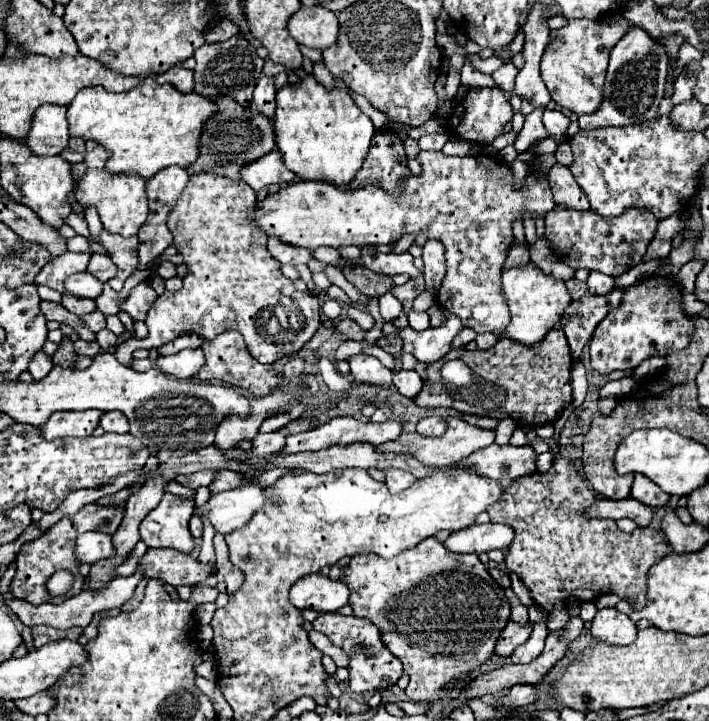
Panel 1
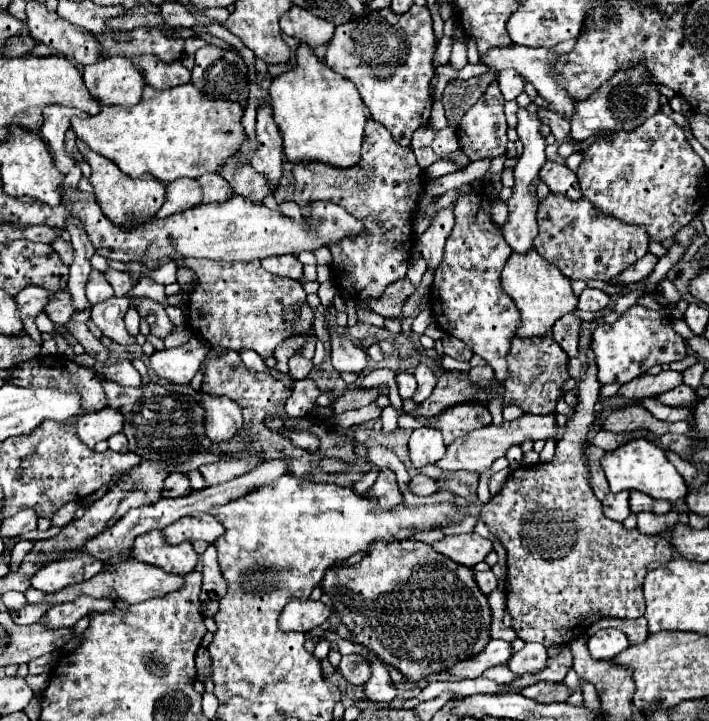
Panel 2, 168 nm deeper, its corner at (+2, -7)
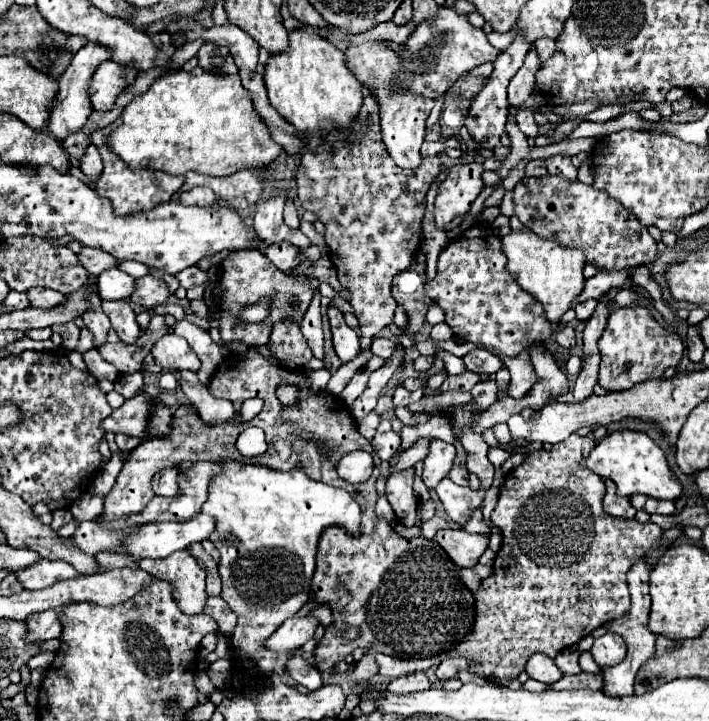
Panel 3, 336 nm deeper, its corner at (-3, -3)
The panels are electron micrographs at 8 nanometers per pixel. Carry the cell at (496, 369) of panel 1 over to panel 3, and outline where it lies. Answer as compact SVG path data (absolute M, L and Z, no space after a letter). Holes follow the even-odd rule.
M387 431L387 433L375 433L375 437L371 439L371 445L373 449L377 451L377 455L387 461L399 447L399 435L393 433L393 431Z

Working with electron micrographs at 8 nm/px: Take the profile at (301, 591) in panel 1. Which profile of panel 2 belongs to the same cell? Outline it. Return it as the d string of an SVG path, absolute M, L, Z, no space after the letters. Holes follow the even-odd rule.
M294 599L284 607L278 623L282 631L304 631L306 633L322 625L330 615L332 615L332 607L322 601Z

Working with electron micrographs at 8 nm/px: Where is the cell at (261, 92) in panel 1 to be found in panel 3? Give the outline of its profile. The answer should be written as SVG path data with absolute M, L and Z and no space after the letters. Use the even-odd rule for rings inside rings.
M279 193L279 195L265 199L259 205L259 211L255 213L257 239L263 239L267 245L273 245L273 243L283 241L283 239L291 239L293 245L303 249L309 245L309 239L299 229L291 229L283 223L285 201L287 201L287 195Z

